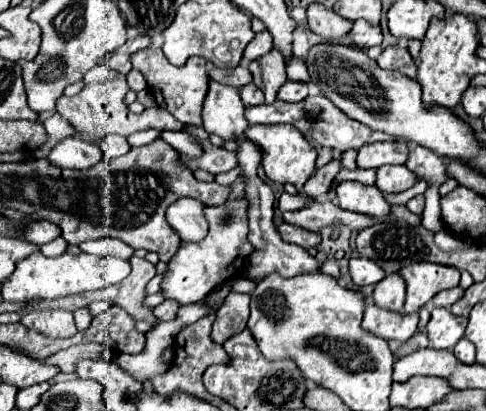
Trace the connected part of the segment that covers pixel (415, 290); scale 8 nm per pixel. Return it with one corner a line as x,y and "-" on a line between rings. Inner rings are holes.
413,262
399,272
407,282
407,300
403,310
419,312
435,294
459,286
459,270
453,266
433,266
425,262

